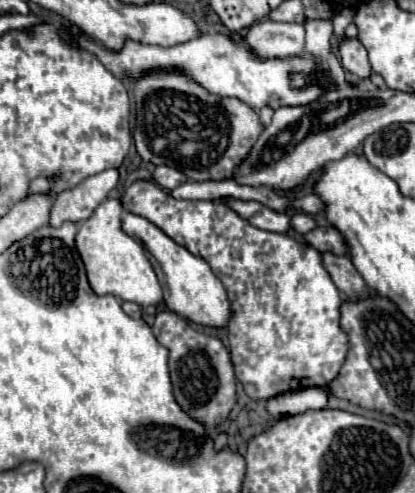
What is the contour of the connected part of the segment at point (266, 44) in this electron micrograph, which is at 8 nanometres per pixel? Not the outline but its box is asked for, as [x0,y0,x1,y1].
[243,19,305,57]

